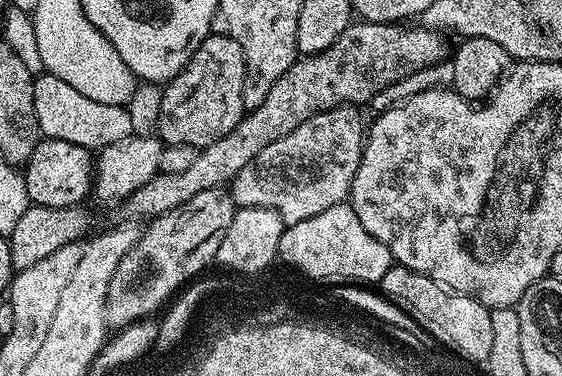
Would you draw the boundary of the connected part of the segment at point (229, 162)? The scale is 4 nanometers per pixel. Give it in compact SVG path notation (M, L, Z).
M353 21L330 47L323 49L323 53L301 55L294 59L292 65L287 69L287 73L283 73L283 77L279 77L279 81L275 81L275 85L271 85L271 93L267 93L263 105L248 112L242 118L241 124L235 129L231 129L231 133L227 133L227 137L219 137L219 141L200 148L195 157L195 165L191 165L191 169L186 169L184 173L167 173L166 175L158 173L151 181L147 181L147 185L135 189L135 193L131 193L128 199L124 200L123 207L129 214L126 216L133 221L142 221L141 219L152 221L158 215L166 215L171 209L191 201L191 197L195 197L195 193L203 193L203 189L232 184L233 178L240 173L243 165L247 165L255 157L259 157L259 153L263 149L267 149L267 145L271 145L271 141L279 141L279 137L287 137L287 133L291 133L291 129L303 125L303 121L332 107L362 105L361 103L369 105L381 89L386 89L387 86L393 85L400 79L425 67L440 64L445 59L443 57L446 36L442 32L433 31L424 25L407 26L411 25Z

